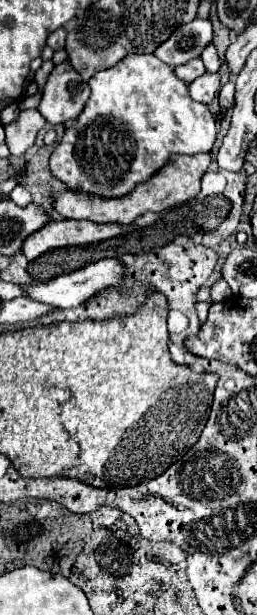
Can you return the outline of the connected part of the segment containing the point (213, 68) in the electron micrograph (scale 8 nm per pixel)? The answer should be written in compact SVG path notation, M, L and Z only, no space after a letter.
M207 45L207 47L205 47L205 51L201 53L201 59L203 59L207 71L211 71L211 73L217 73L217 71L219 71L221 59L219 59L219 55L217 55L217 51L215 51L213 45Z

